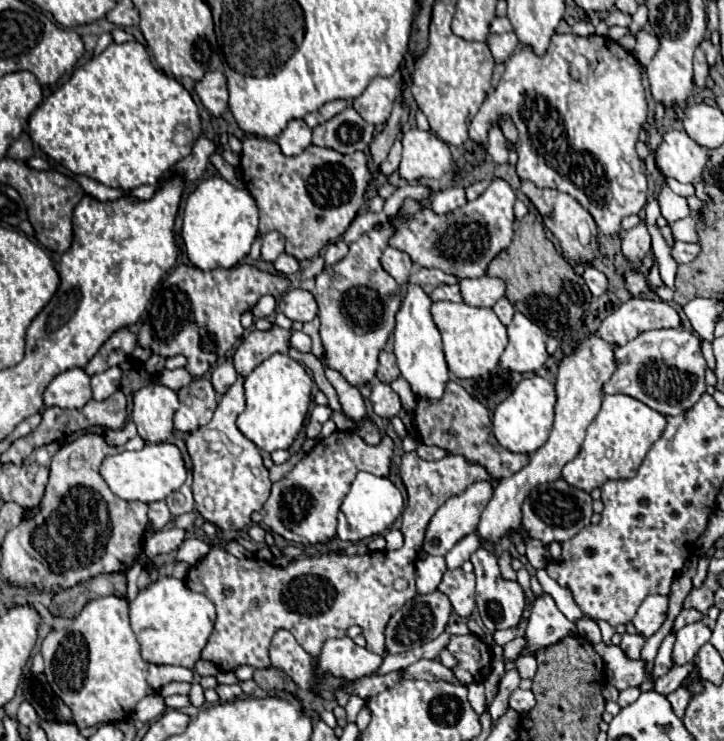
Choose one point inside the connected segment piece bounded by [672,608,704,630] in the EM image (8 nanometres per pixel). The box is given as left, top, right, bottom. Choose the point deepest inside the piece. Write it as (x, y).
(685, 617)

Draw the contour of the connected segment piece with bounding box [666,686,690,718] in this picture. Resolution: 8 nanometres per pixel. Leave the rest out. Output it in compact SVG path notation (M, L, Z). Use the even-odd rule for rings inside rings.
M680 686L680 688L674 690L672 694L668 694L666 698L668 698L668 702L672 704L674 714L676 714L678 718L684 718L684 710L686 710L686 706L688 706L688 702L690 702L690 692L686 692L686 688Z

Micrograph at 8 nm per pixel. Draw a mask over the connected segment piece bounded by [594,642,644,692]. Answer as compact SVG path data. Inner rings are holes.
M604 642L596 644L594 650L602 656L602 660L606 664L606 676L610 674L608 680L618 692L642 684L642 680L644 680L644 662L642 660L628 660L618 646L606 646Z

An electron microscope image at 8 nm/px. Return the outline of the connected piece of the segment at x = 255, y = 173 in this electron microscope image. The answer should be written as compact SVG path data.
M246 138L242 140L242 154L240 154L240 168L242 168L242 182L246 190L254 196L258 210L260 210L260 234L270 230L278 230L286 238L286 254L294 256L296 260L308 260L320 254L320 250L332 242L336 242L342 232L350 226L356 218L358 210L364 202L364 192L372 180L372 170L368 168L368 158L364 152L354 154L340 154L330 148L308 146L298 156L282 156L280 146L268 138Z

